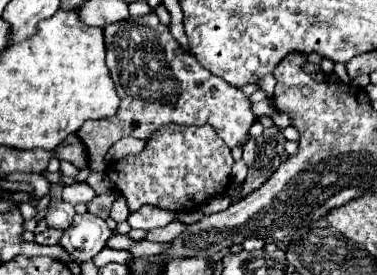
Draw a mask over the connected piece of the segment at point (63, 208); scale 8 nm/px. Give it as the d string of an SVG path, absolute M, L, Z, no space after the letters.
M57 202L57 204L51 204L49 210L47 210L47 224L51 228L61 228L61 230L67 230L71 224L73 224L73 216L75 216L75 208L67 202Z

